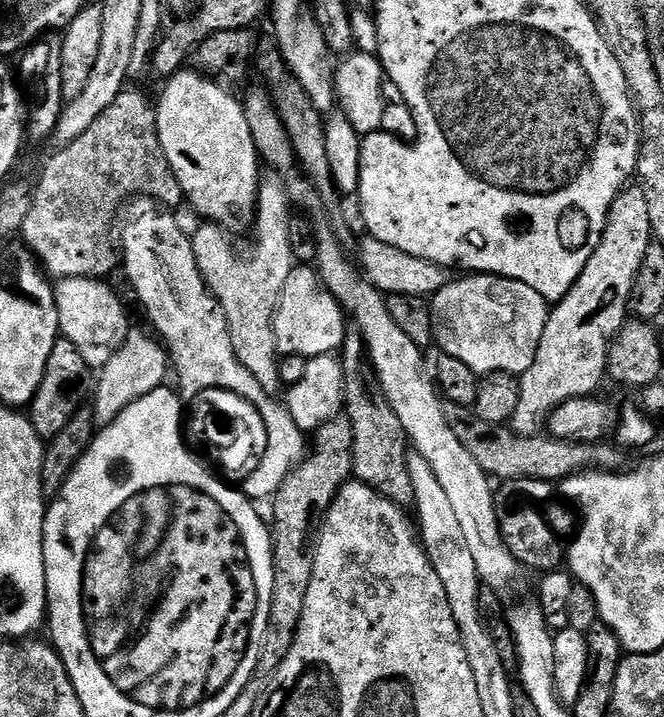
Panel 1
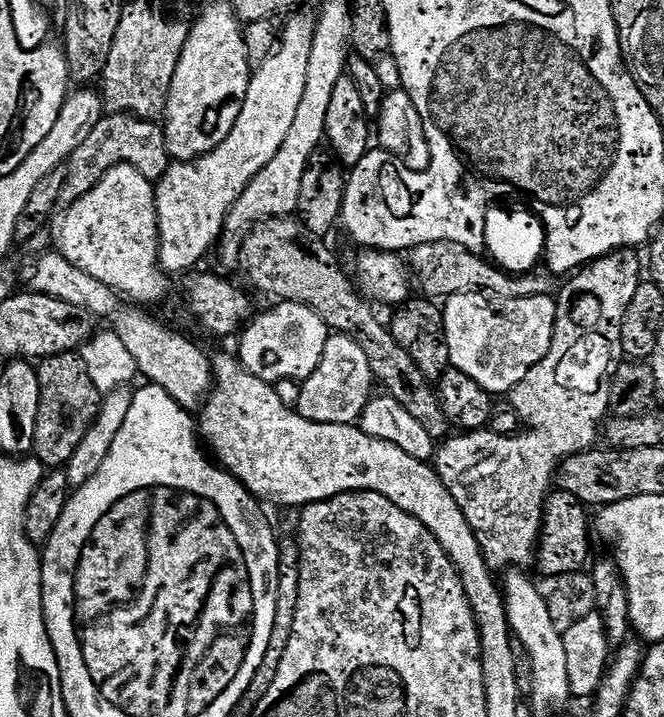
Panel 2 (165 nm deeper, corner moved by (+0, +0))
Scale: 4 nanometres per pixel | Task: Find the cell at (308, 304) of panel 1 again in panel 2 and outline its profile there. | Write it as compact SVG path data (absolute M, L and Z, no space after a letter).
M286 300L273 305L273 308L266 309L261 316L259 313L239 333L240 364L254 378L260 378L270 385L275 385L280 380L308 380L310 374L318 370L318 362L322 362L322 350L326 350L330 335L328 324L322 322L319 313L305 304Z

